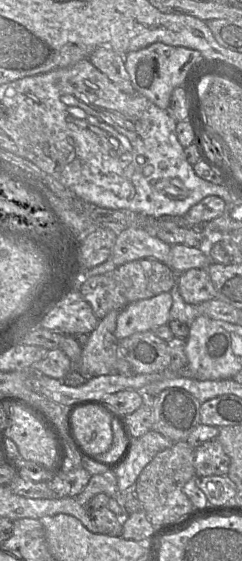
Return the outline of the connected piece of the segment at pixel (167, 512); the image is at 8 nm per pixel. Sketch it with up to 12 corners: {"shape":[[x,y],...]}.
{"shape":[[186,441],[158,452],[133,492],[154,527],[194,509]]}

